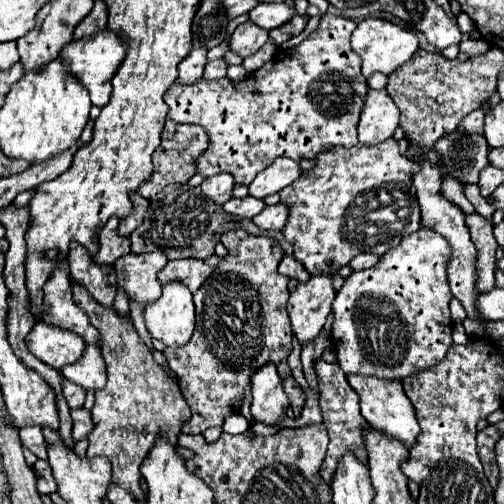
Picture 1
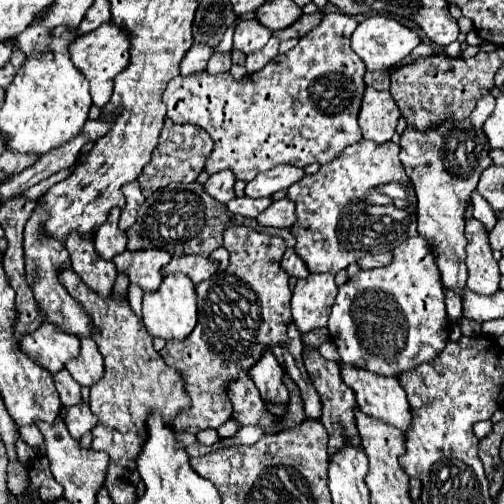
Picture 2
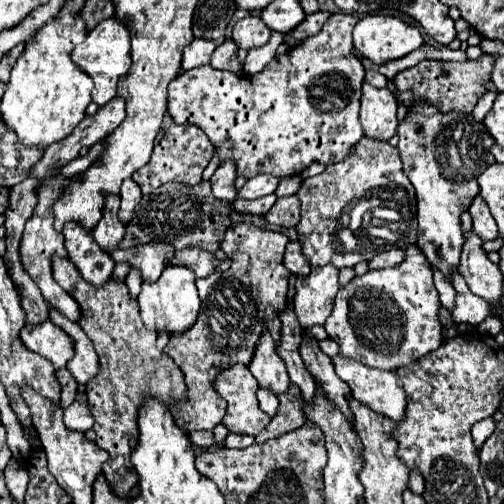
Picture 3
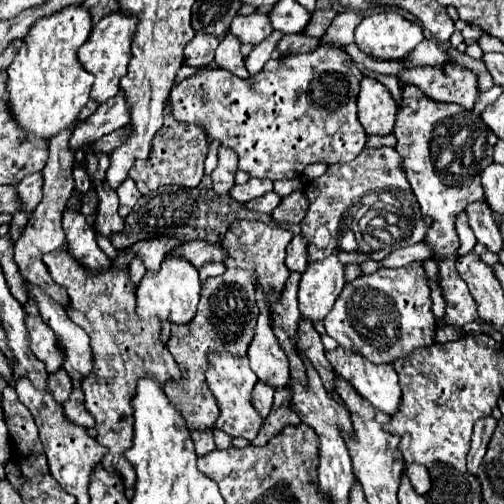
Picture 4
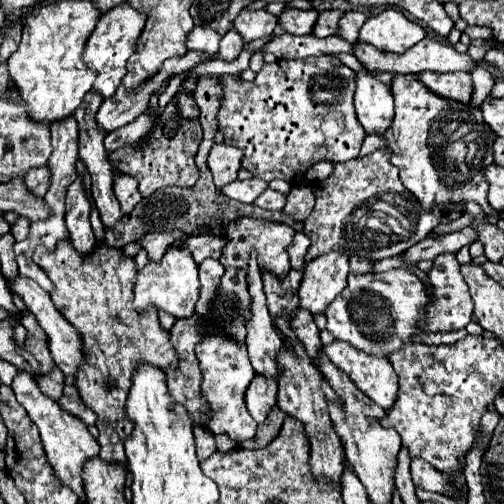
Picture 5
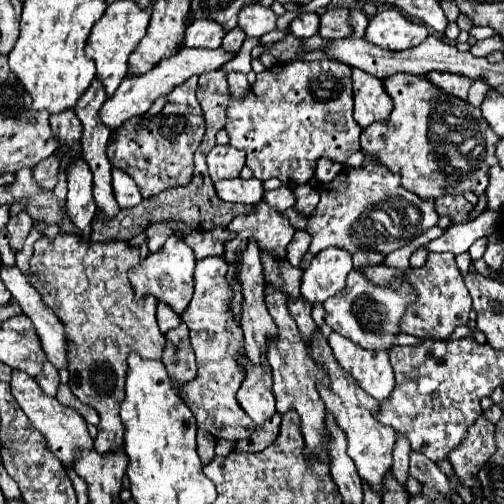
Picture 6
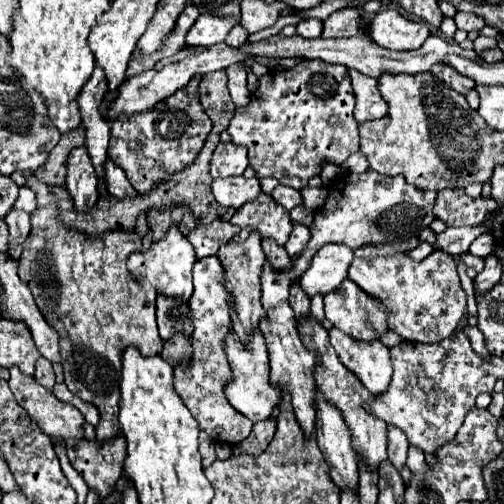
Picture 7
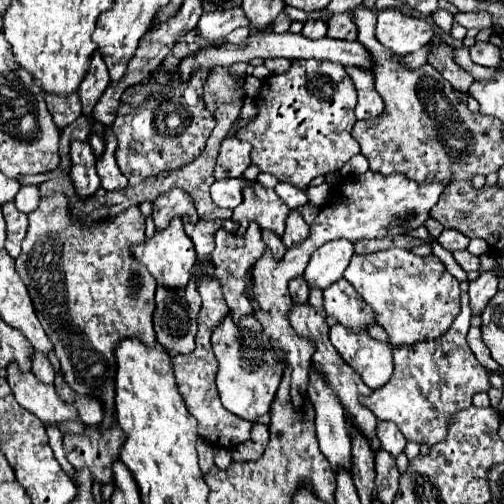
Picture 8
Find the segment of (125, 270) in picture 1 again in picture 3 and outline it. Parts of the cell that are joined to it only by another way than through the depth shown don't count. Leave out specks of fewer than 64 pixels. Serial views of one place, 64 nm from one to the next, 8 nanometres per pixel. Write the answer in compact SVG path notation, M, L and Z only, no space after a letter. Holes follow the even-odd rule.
M144 244L130 250L114 250L112 260L116 264L126 262L130 268L138 268L142 282L156 282L164 272L168 260L172 260L174 250L168 244Z

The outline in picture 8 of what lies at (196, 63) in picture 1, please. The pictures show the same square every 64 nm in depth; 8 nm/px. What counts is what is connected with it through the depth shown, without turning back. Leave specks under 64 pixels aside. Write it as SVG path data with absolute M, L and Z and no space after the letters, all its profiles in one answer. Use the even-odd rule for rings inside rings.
M240 8L224 10L224 12L206 12L202 14L196 32L204 36L204 40L224 40L234 28L248 26L248 18Z

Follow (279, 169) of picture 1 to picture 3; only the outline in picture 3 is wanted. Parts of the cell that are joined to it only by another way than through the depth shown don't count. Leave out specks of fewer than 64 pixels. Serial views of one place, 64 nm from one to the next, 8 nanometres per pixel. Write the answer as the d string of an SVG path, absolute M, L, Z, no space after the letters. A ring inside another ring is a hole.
M260 174L250 178L244 188L238 192L238 198L246 198L246 200L254 200L254 198L262 198L266 194L274 194L274 190L280 184L280 176L268 176L268 174Z

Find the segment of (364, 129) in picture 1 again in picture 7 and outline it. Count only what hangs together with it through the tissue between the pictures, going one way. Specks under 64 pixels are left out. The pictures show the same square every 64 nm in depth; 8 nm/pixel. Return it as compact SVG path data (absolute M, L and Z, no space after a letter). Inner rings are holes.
M348 70L352 78L352 88L356 94L356 108L354 108L354 118L358 124L384 118L388 114L388 102L380 96L378 90L378 80L364 76L362 72Z

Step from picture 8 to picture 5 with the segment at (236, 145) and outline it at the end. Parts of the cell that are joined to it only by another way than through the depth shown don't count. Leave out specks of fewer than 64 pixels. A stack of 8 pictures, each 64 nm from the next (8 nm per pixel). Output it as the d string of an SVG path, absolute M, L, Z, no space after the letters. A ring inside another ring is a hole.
M214 144L208 156L208 166L214 176L216 188L224 188L224 184L230 184L236 180L236 174L240 170L240 158L242 150L226 144Z

